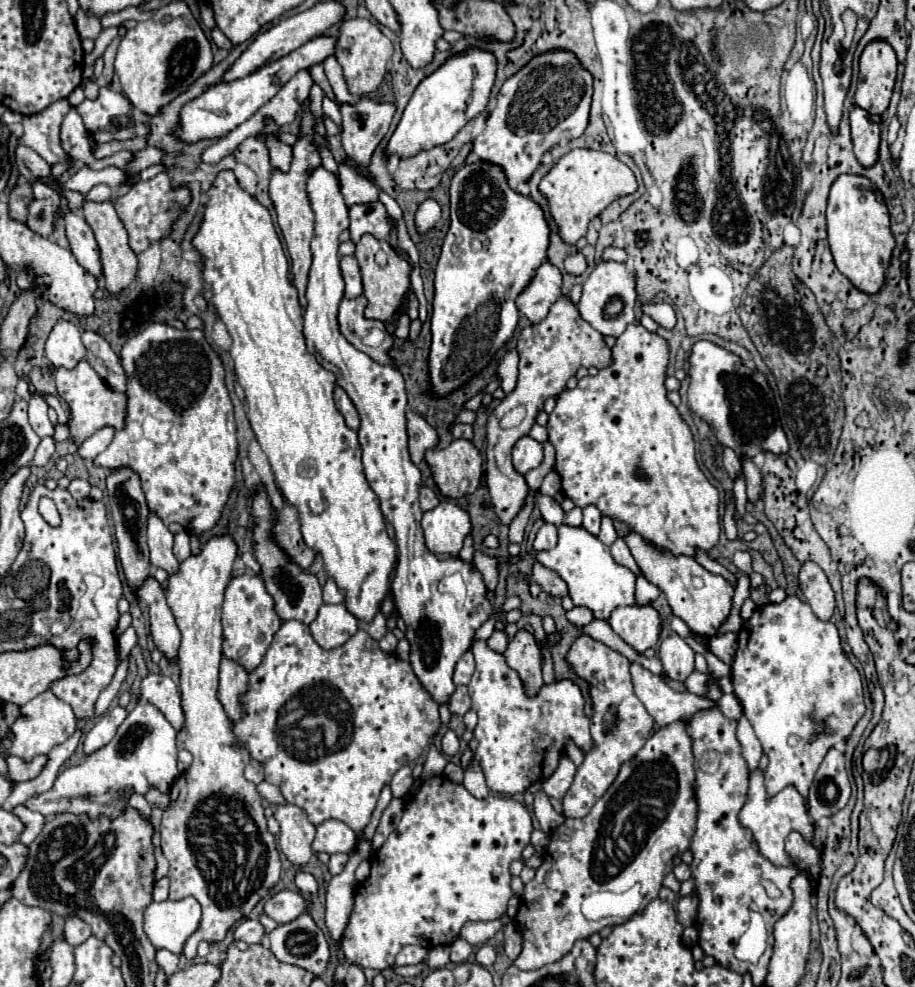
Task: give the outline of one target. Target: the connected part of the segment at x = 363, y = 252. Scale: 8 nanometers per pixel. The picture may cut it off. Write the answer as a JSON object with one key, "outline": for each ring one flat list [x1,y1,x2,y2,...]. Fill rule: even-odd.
{"outline":[[360,240,356,244,356,260,360,264,360,272,362,272,362,284,364,284,364,296,368,298,368,306,364,316,366,318,374,318,374,320,382,320,382,322,390,322,392,316,396,314,396,310,404,304,404,298,410,290,410,266,404,258,398,256,398,252,394,252,386,242,380,240],[378,250,386,250,388,254,388,266,380,268,374,262,374,254]]}

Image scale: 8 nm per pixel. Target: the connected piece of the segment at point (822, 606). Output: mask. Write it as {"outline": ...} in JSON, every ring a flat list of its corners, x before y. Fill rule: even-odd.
{"outline":[[804,562,800,570,800,590,806,596,812,612,820,620,830,620,836,608,834,590,826,574,814,562]]}

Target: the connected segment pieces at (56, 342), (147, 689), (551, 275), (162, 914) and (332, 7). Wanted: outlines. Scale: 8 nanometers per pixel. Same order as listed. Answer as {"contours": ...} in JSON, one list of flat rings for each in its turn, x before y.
{"contours":[[[58,320,46,340,46,358,56,366,72,368,84,358,86,350,80,340,80,330,70,320]],[[148,674,140,684,140,700,154,704,180,730,184,726,184,712,180,706,178,686,162,674]],[[544,262,530,286,516,298,516,306,532,324,542,322,548,316,550,306,562,294,562,274,550,262]],[[196,898,180,902,152,902,144,912,144,932,154,948,166,948,182,954,184,942,200,922,200,904]],[[318,2,314,8,302,12,302,14,296,14,296,16,290,16,290,18,284,18,280,20,276,26,268,28,266,32,260,32,250,44,248,48,240,54,240,58,224,72,224,82,232,82,232,80,238,80,238,78,244,78,252,72,256,72,258,68,290,54,292,50,300,48,302,44,306,44,308,40,312,40,314,36,320,36,324,34,332,24,340,22,344,16,344,6,340,2]]]}

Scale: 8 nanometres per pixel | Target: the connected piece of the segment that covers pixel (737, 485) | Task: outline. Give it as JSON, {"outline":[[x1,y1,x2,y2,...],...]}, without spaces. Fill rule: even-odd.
{"outline":[[740,472,738,478,734,480,734,498,736,498,736,518,742,518,746,508,744,504,748,502,748,496,746,496,746,482,744,482,744,474]]}

